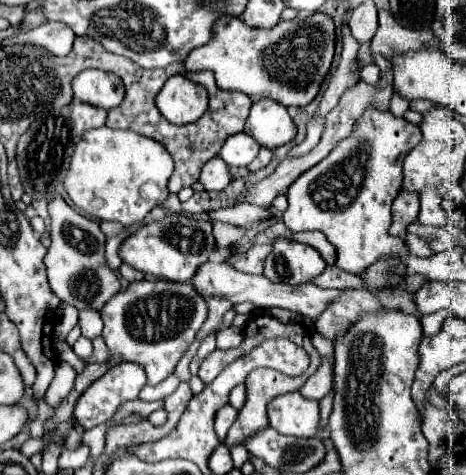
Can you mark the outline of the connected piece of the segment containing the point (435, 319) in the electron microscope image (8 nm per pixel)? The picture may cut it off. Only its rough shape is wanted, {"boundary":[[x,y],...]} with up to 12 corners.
{"boundary":[[436,311],[420,319],[424,335],[434,337],[450,311]]}

